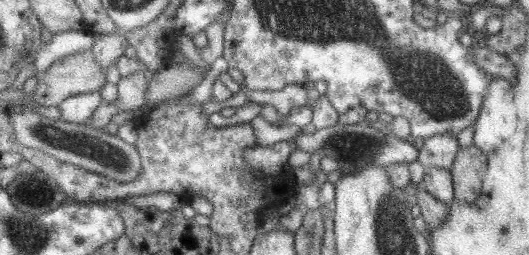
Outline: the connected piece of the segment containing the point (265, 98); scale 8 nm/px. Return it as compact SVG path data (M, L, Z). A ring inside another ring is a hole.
M286 84L280 90L246 91L247 102L272 106L280 116L288 115L290 108L310 105L306 89L300 84Z

